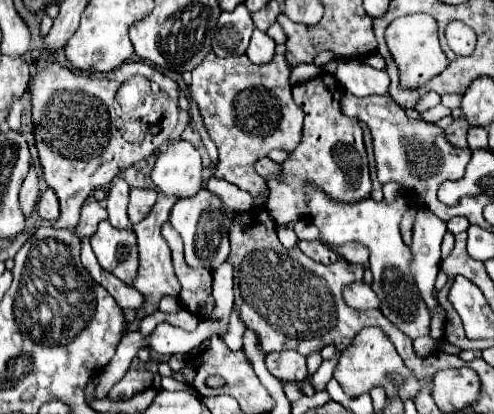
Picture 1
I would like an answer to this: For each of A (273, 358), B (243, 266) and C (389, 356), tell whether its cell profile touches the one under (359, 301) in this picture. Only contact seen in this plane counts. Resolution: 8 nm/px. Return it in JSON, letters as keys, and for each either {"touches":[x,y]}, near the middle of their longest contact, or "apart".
{"A":"apart","B":{"touches":[352,307]},"C":"apart"}

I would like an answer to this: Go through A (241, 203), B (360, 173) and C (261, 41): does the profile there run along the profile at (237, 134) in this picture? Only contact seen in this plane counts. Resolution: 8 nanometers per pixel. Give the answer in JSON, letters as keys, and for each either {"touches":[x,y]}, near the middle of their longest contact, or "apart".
{"A":{"touches":[237,187]},"B":{"touches":[302,121]},"C":{"touches":[256,63]}}

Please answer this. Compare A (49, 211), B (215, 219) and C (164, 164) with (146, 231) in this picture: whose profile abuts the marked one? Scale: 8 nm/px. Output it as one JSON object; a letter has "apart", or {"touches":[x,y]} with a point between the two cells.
{"A":"apart","B":{"touches":[171,209]},"C":{"touches":[168,195]}}

